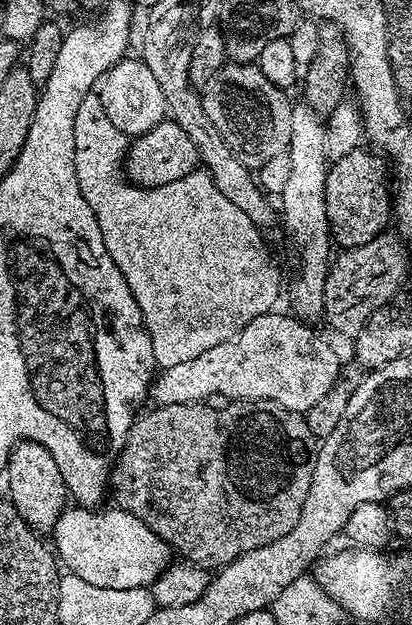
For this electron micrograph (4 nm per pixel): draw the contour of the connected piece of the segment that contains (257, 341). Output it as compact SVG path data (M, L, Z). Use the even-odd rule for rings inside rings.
M274 310L247 322L227 342L211 346L191 362L160 369L151 385L152 403L188 404L204 402L209 395L225 395L229 402L270 400L292 412L306 413L319 398L336 389L333 387L341 372L341 360L323 337L309 329L312 327L308 323L282 312Z

